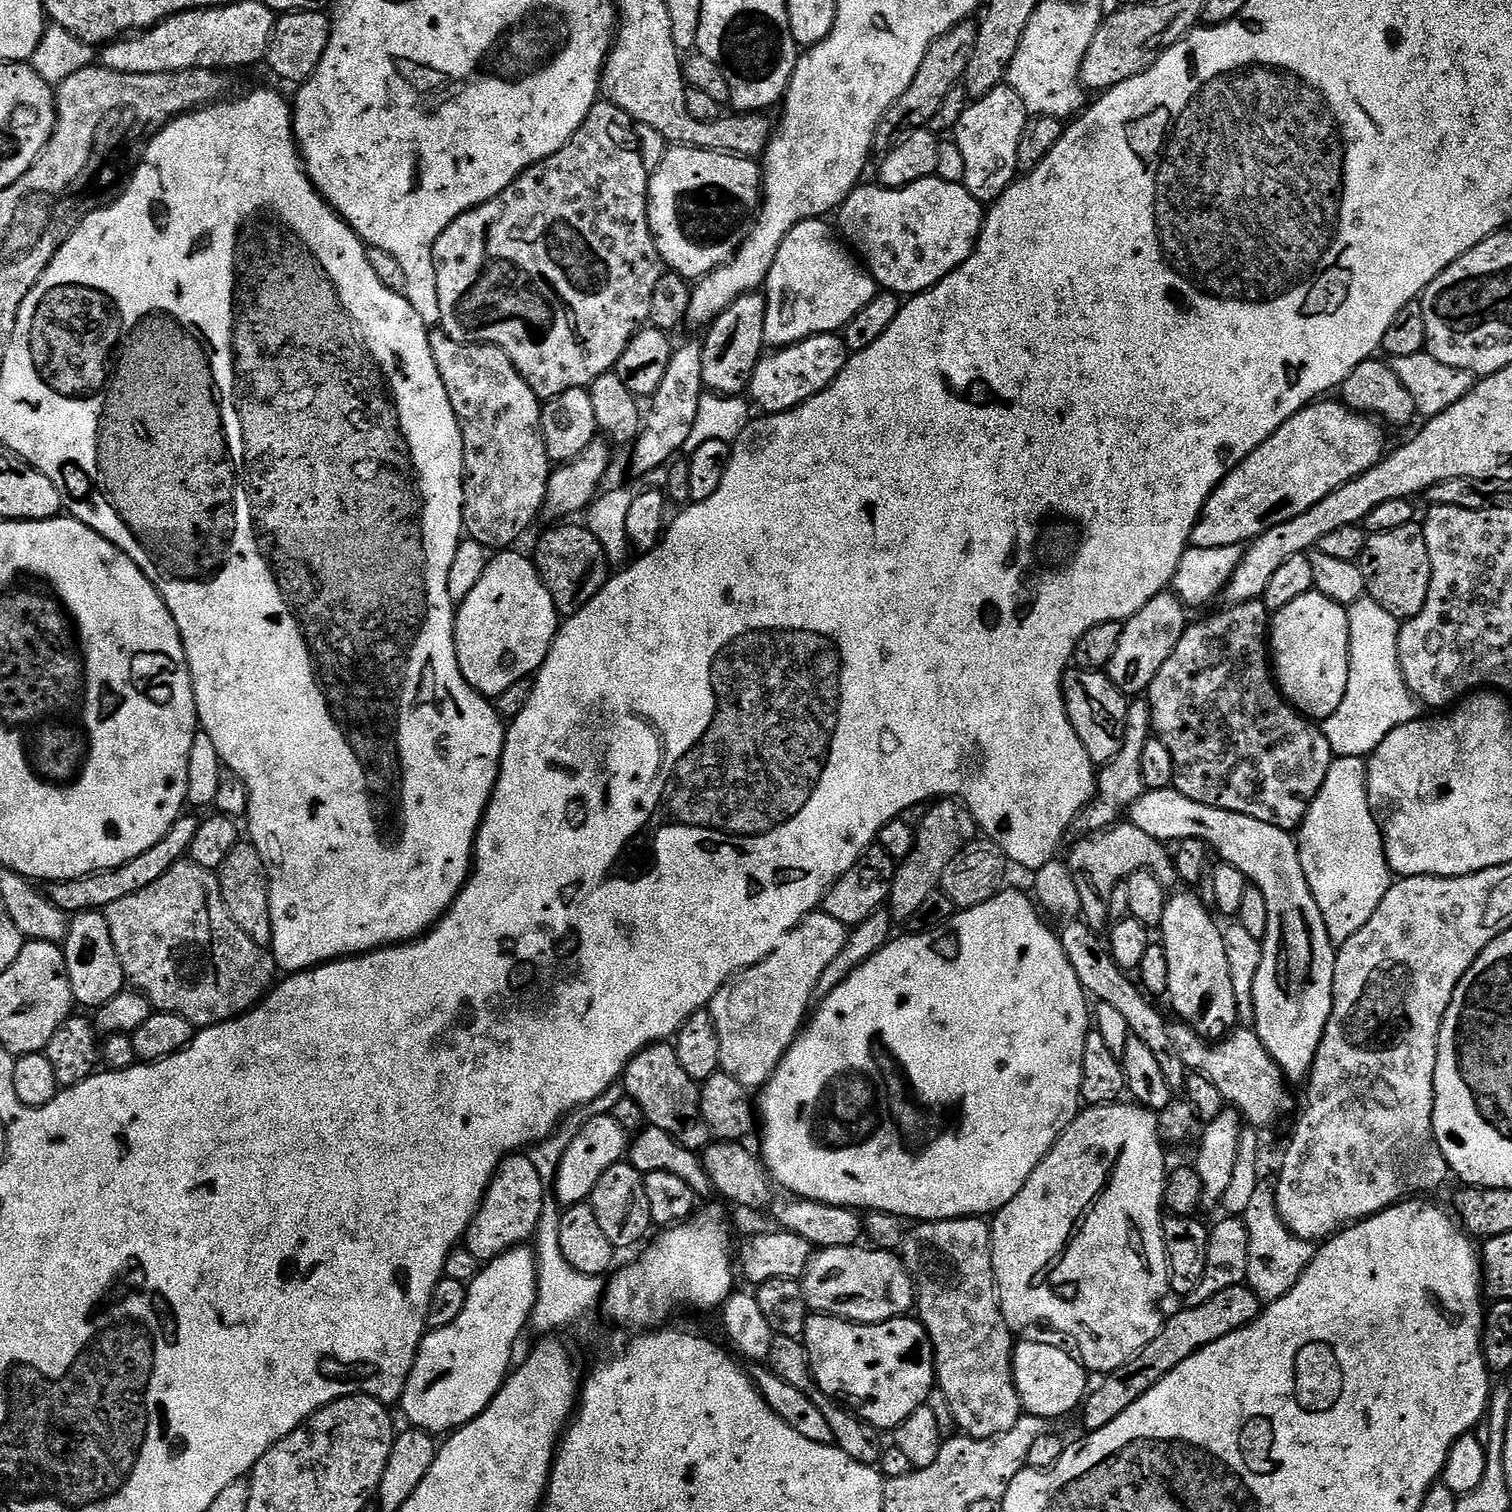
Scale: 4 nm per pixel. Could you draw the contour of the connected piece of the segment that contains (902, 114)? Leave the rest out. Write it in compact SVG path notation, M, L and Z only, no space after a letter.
M966 19L939 36L926 50L926 58L922 58L922 66L918 66L918 74L914 74L914 82L910 82L906 94L902 94L902 98L898 98L898 102L894 102L894 106L890 106L890 110L880 119L874 145L877 153L894 150L905 136L921 131L932 121L934 114L938 114L942 98L958 87L966 74L966 66L970 66L970 54L974 54L974 42L978 42L976 27L971 19Z

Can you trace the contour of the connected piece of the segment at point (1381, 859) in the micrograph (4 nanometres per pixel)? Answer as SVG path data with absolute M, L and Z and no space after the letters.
M1361 757L1333 759L1326 782L1322 782L1322 790L1318 790L1304 823L1298 829L1298 843L1302 870L1306 870L1306 882L1310 882L1314 902L1318 902L1318 910L1322 910L1326 930L1333 944L1342 945L1354 938L1354 934L1358 934L1358 930L1362 930L1370 918L1374 918L1374 910L1378 910L1382 898L1386 898L1388 889L1394 883L1394 873L1388 867L1384 853L1384 834L1368 801L1368 766Z

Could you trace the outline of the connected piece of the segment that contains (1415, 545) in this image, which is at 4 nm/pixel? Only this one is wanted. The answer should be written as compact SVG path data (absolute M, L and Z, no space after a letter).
M1413 522L1398 526L1398 530L1386 530L1369 535L1364 553L1358 561L1364 575L1364 587L1386 614L1398 621L1414 618L1426 606L1426 594L1430 594L1430 554L1426 550L1423 527Z

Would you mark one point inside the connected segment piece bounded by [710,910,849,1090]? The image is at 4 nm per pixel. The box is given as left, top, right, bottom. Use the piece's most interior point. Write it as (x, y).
(759, 1013)

